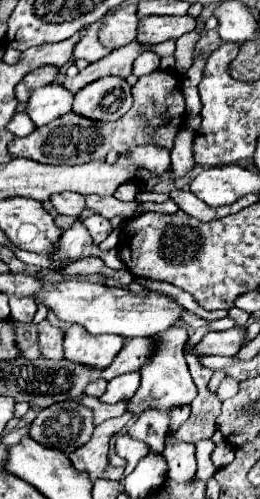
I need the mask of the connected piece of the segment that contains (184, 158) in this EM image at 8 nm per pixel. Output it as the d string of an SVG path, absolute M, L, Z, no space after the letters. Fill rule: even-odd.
M187 126L180 130L174 140L174 148L170 152L173 175L185 175L190 167L193 168L195 165L192 153L194 131Z

